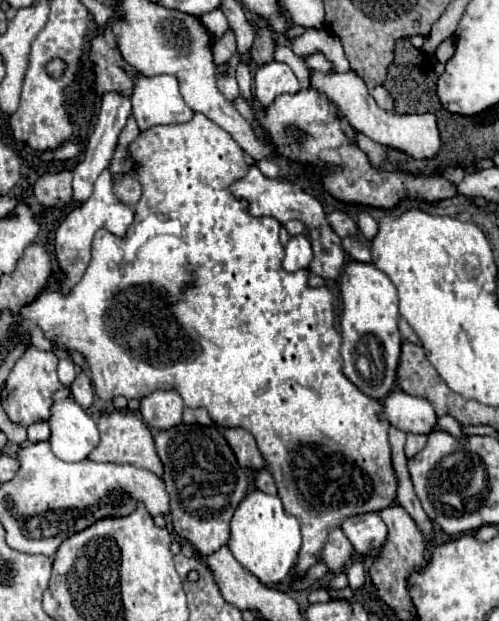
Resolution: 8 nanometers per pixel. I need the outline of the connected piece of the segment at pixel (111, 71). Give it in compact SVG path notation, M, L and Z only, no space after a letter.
M110 22L104 36L98 34L90 40L90 60L96 70L94 90L98 94L108 90L124 90L124 94L132 94L132 76L136 76L136 72L122 60L114 34L110 32Z

